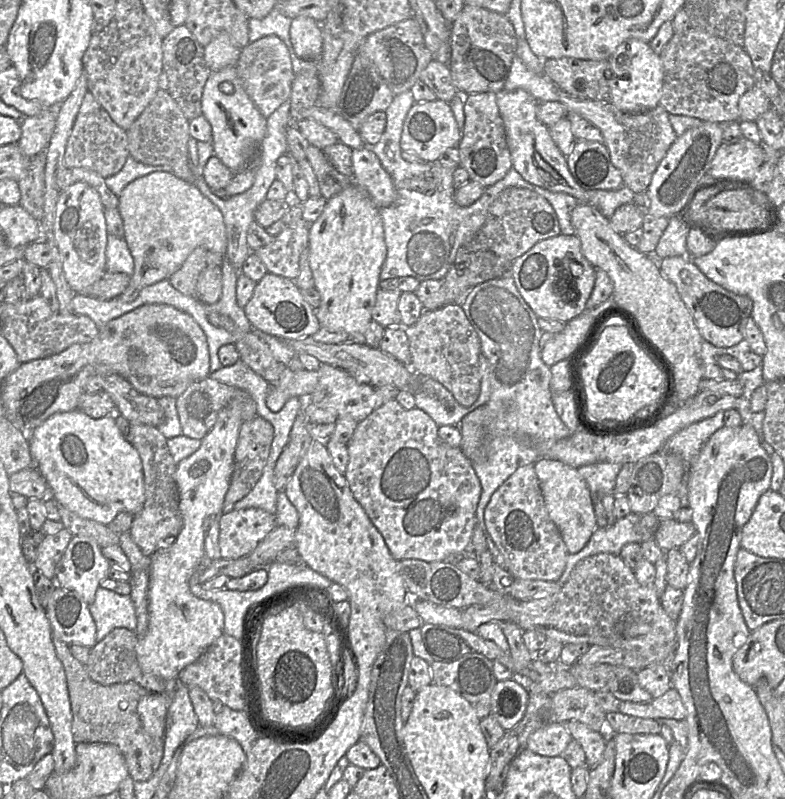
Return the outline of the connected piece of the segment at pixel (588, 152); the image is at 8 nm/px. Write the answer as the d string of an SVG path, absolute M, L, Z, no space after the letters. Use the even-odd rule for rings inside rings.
M576 140L572 152L566 159L572 176L586 190L616 190L623 186L621 173L612 164L609 150L602 142Z

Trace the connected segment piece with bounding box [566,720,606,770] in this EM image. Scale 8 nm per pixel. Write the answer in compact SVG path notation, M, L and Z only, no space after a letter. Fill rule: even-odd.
M577 720L567 722L566 728L572 739L576 740L582 747L586 756L587 768L594 769L602 760L606 748L606 736Z

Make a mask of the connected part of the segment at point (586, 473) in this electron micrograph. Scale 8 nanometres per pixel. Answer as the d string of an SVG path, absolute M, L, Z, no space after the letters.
M609 462L588 464L577 468L579 474L587 483L593 504L599 497L613 494L616 477L621 468L621 464Z

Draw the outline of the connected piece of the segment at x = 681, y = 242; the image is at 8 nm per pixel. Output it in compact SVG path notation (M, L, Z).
M682 215L670 217L667 228L655 249L657 256L661 259L672 256L688 256L686 239L689 230Z

